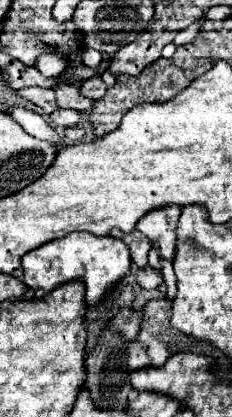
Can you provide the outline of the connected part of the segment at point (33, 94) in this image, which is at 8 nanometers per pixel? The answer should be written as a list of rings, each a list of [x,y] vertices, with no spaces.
[[[39,86],[23,88],[23,90],[19,90],[19,96],[25,98],[27,102],[37,104],[45,114],[55,112],[55,94],[51,88],[39,88]]]

